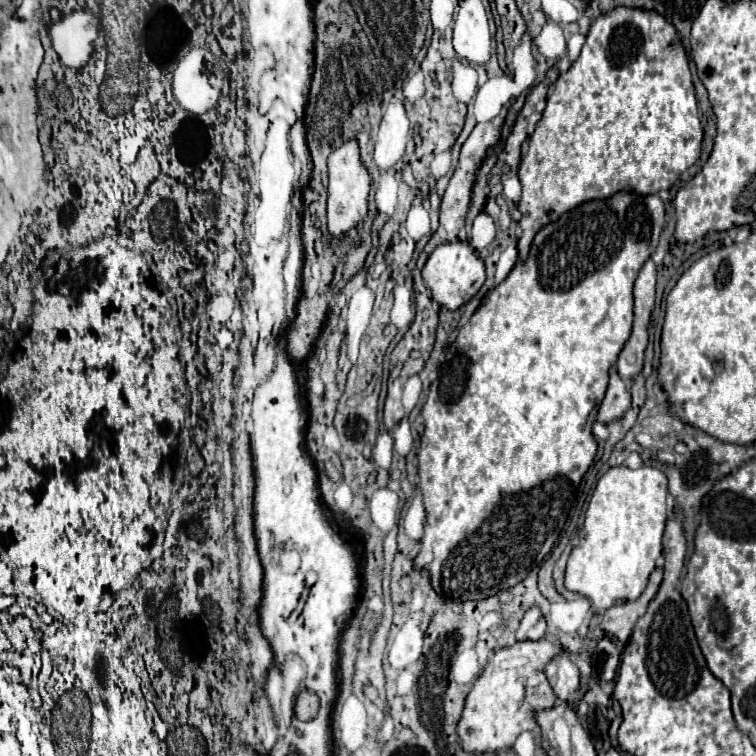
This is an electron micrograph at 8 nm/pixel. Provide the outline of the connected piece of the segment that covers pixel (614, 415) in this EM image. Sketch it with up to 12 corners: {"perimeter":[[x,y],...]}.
{"perimeter":[[613,366],[597,422],[621,420],[631,406],[631,394]]}

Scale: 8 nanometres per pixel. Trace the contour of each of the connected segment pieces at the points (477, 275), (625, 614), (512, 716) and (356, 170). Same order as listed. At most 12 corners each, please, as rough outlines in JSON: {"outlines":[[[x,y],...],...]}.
{"outlines":[[[469,242],[437,246],[423,282],[457,310],[483,286],[485,266]],[[663,568],[649,576],[637,600],[615,604],[603,614],[601,630],[627,642],[637,618],[655,596]],[[547,638],[493,654],[457,724],[467,752],[511,748],[555,706]],[[355,140],[329,156],[327,226],[355,228],[367,212],[369,172]]]}

